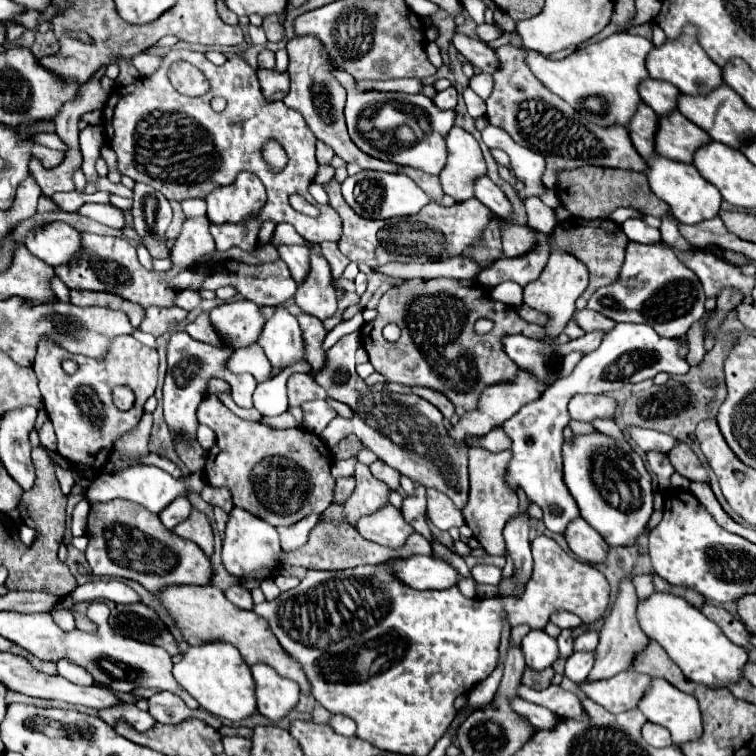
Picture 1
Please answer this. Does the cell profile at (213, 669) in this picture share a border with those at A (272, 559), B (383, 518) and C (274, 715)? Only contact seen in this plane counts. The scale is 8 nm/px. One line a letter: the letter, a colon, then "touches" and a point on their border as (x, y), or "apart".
A: apart
B: apart
C: touches (254, 688)

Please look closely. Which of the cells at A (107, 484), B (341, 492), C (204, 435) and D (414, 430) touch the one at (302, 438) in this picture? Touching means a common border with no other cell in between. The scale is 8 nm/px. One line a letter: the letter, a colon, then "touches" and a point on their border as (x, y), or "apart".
A: touches (204, 477)
B: touches (334, 490)
C: touches (212, 431)
D: touches (323, 442)

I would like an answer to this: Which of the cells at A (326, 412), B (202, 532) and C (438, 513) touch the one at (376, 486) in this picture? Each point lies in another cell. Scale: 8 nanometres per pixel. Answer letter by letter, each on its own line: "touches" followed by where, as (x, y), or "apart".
A: apart
B: apart
C: apart

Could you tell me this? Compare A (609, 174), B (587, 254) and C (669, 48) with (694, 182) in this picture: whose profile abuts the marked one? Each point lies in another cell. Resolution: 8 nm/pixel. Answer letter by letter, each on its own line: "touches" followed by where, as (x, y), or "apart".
A: touches (655, 195)
B: apart
C: apart

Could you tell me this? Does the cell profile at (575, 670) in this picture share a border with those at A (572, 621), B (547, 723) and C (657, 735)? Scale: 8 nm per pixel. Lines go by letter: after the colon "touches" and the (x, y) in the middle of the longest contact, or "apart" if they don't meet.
A: apart
B: apart
C: apart

